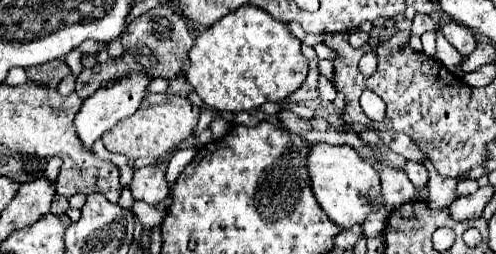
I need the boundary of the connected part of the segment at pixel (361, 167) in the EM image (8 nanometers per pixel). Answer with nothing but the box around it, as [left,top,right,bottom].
[309,143,383,227]

